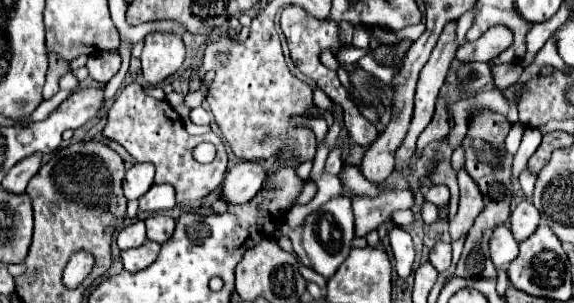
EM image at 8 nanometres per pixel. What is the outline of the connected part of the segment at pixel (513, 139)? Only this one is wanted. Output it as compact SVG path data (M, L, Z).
M517 123L512 125L511 131L506 137L505 140L506 151L513 156L518 151L524 131L525 131L525 126L520 123Z

